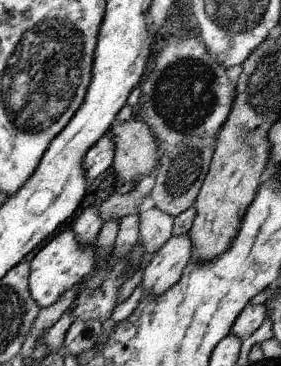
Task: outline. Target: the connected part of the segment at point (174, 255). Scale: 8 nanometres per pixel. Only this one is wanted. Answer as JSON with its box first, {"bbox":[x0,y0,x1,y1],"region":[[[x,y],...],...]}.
{"bbox":[141,234,196,297],"region":[[[188,234],[170,237],[154,256],[150,257],[144,268],[141,280],[143,294],[159,297],[172,288],[190,263],[194,246],[196,245],[192,244],[192,237]]]}

